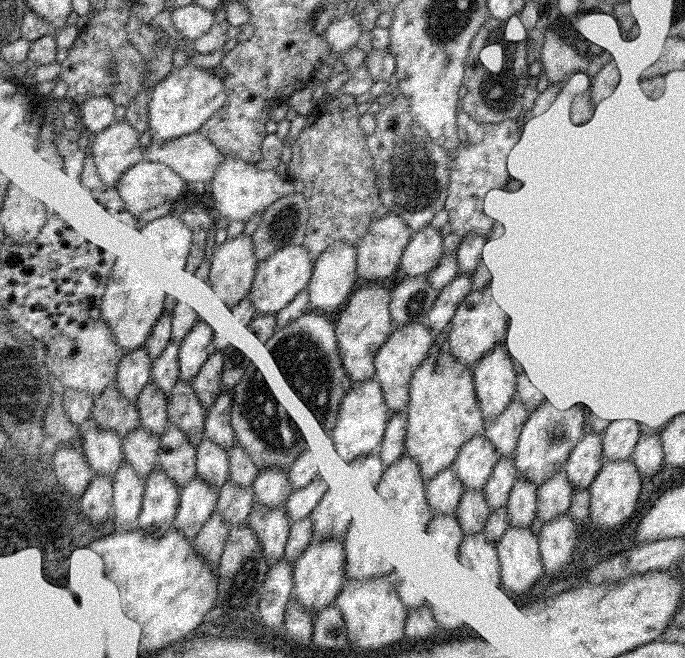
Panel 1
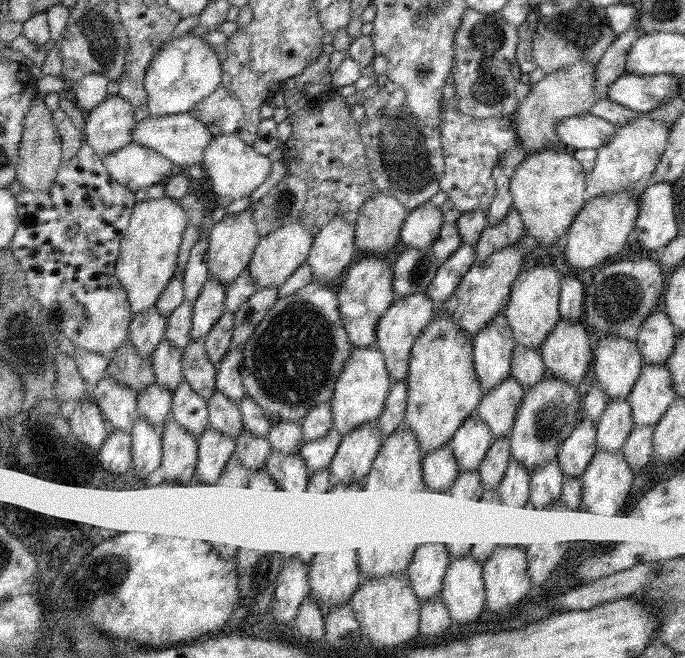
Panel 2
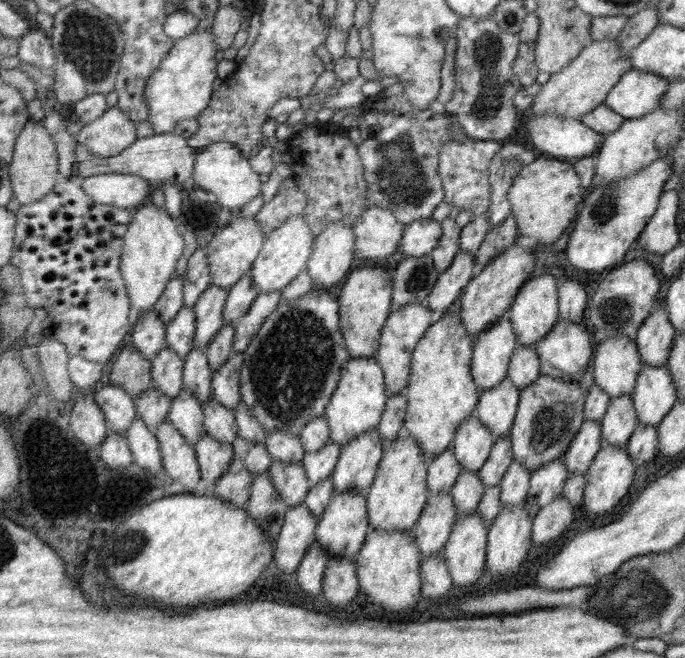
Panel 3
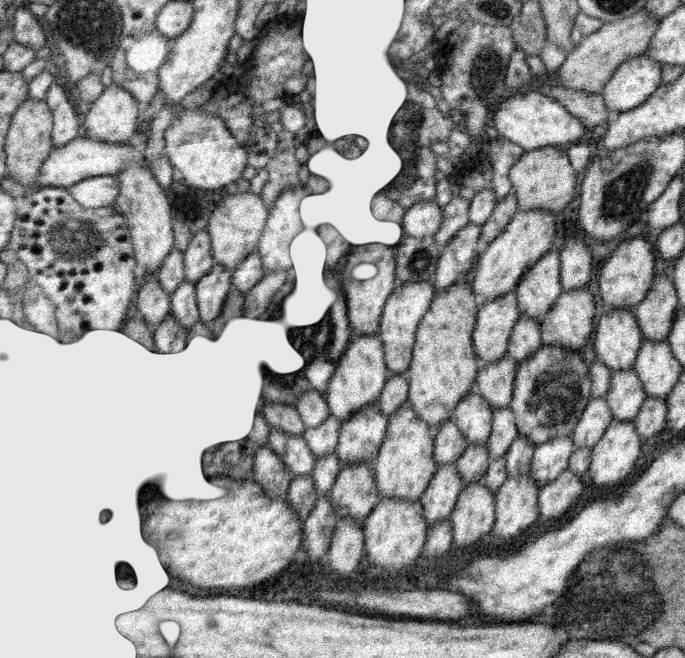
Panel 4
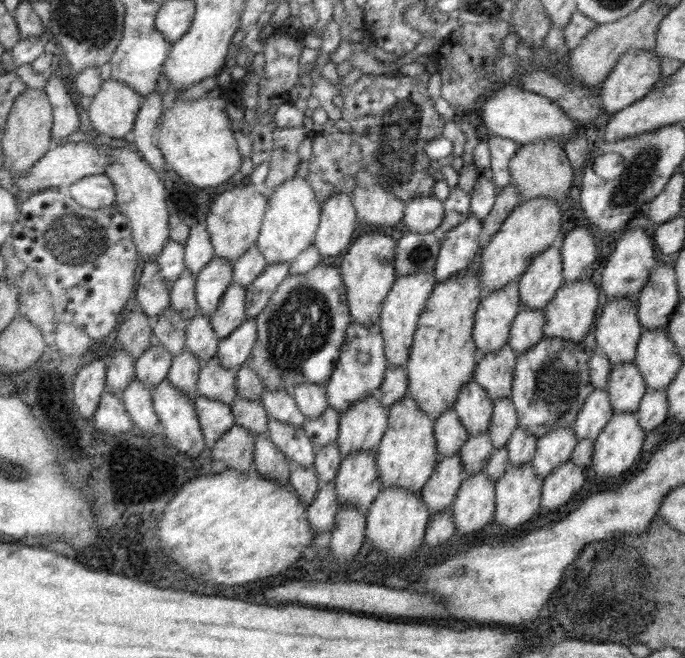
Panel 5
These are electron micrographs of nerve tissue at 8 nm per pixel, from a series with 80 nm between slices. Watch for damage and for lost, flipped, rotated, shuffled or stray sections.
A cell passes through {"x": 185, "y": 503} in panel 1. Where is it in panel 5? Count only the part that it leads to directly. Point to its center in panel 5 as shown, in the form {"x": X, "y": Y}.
{"x": 216, "y": 419}

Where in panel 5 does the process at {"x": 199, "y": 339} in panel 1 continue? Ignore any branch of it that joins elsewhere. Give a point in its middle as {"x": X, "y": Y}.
{"x": 212, "y": 280}

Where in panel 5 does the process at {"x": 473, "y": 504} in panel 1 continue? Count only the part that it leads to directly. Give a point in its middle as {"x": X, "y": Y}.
{"x": 474, "y": 455}

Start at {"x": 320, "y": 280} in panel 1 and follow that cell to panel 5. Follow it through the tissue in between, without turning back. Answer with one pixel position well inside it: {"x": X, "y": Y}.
{"x": 335, "y": 233}

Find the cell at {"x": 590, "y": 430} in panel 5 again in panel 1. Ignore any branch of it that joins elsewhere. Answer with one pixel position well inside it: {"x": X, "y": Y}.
{"x": 584, "y": 461}

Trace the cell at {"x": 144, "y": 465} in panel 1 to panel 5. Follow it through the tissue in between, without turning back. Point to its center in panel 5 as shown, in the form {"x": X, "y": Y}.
{"x": 152, "y": 368}

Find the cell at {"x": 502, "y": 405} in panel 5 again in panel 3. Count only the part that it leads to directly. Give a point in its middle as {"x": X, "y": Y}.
{"x": 500, "y": 458}

